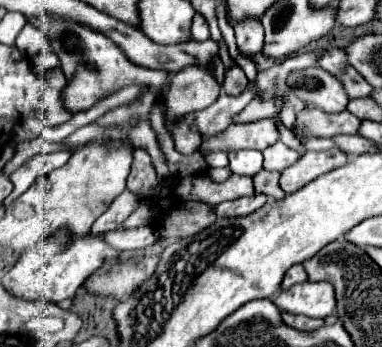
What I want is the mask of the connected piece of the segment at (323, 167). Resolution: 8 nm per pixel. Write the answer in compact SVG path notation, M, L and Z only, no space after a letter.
M330 149L330 151L308 151L304 157L300 157L294 165L290 165L290 169L282 171L280 177L280 187L286 191L286 195L302 189L304 185L308 185L312 179L342 167L348 163L348 157L340 151L340 149Z

